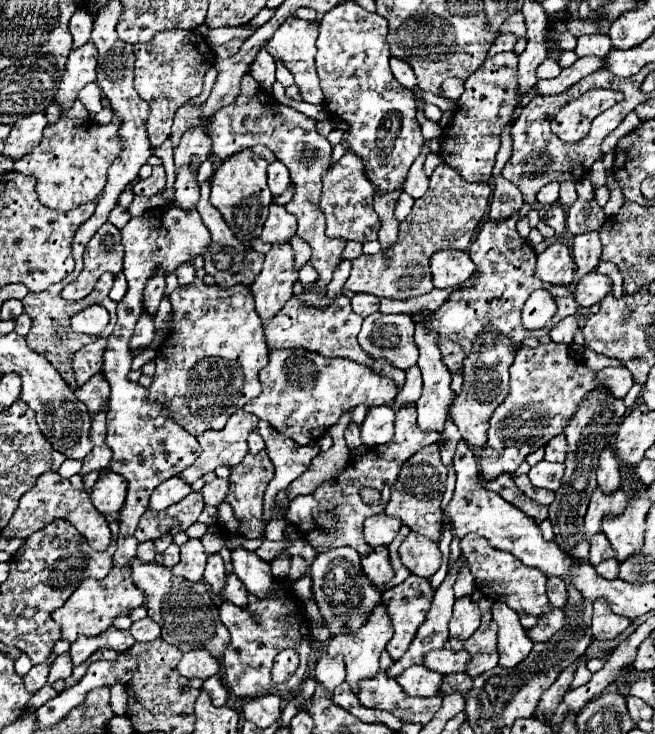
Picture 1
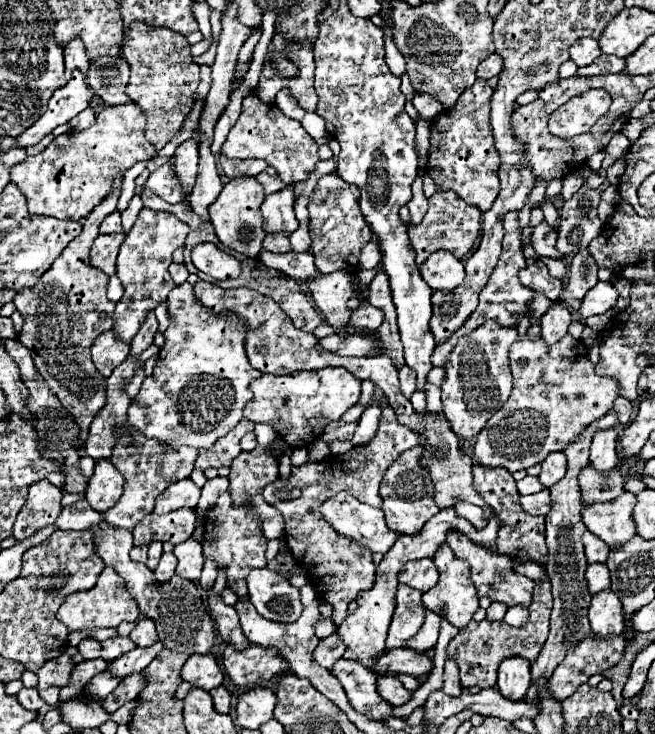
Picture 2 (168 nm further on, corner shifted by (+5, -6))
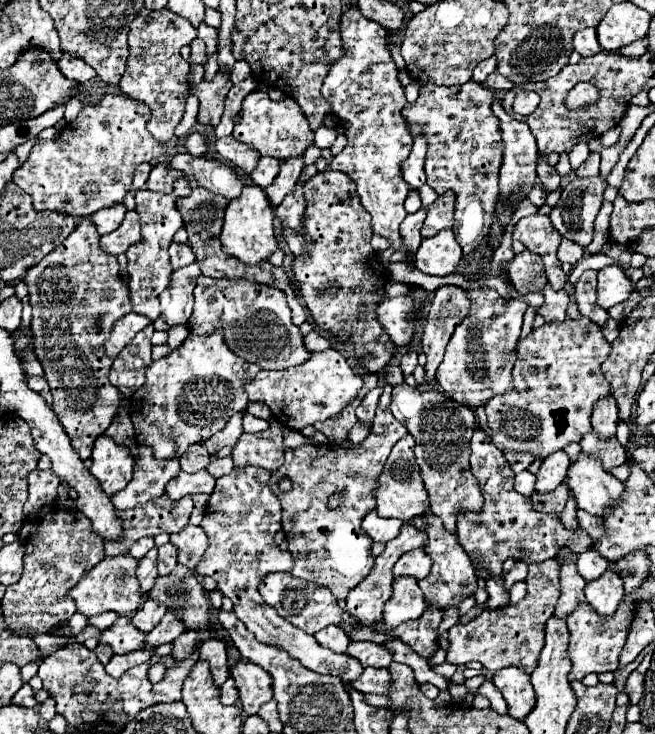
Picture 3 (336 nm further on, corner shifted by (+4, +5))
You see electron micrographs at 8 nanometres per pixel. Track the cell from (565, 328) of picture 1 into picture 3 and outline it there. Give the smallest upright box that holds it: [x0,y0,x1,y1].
[537,284,569,322]

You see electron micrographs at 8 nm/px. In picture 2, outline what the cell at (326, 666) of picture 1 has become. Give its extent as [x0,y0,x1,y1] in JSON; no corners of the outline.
[314,635,346,671]

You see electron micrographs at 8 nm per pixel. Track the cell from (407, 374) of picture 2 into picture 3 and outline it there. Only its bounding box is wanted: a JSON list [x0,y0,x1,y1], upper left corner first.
[399,348,417,376]

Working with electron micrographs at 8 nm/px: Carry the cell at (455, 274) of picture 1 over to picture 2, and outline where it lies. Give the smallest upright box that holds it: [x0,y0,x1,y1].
[420,251,466,291]

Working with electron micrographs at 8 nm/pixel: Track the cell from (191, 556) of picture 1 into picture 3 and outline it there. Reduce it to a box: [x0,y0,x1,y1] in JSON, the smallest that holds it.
[171,524,209,570]

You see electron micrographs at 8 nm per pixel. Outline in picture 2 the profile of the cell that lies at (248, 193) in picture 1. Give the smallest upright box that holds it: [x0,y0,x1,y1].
[210,177,266,257]

